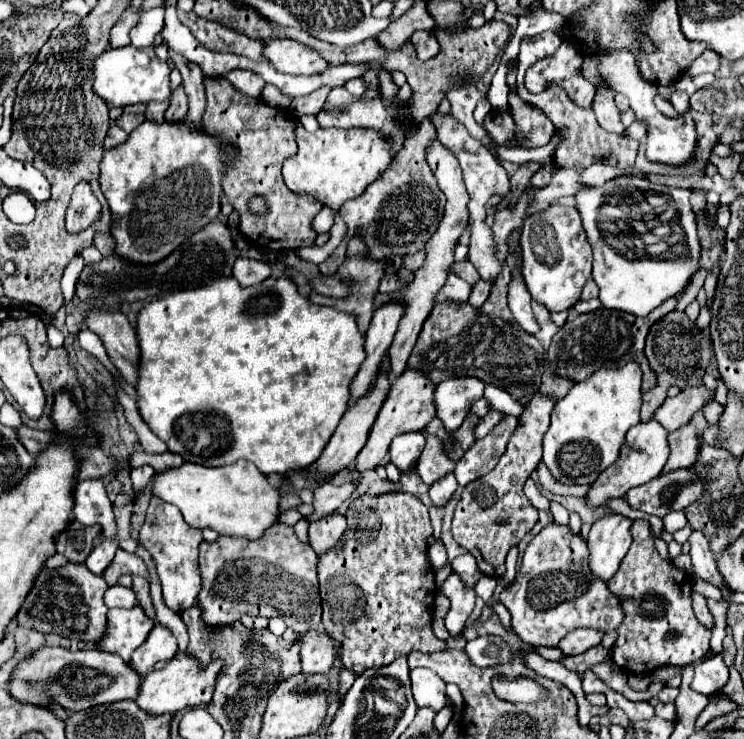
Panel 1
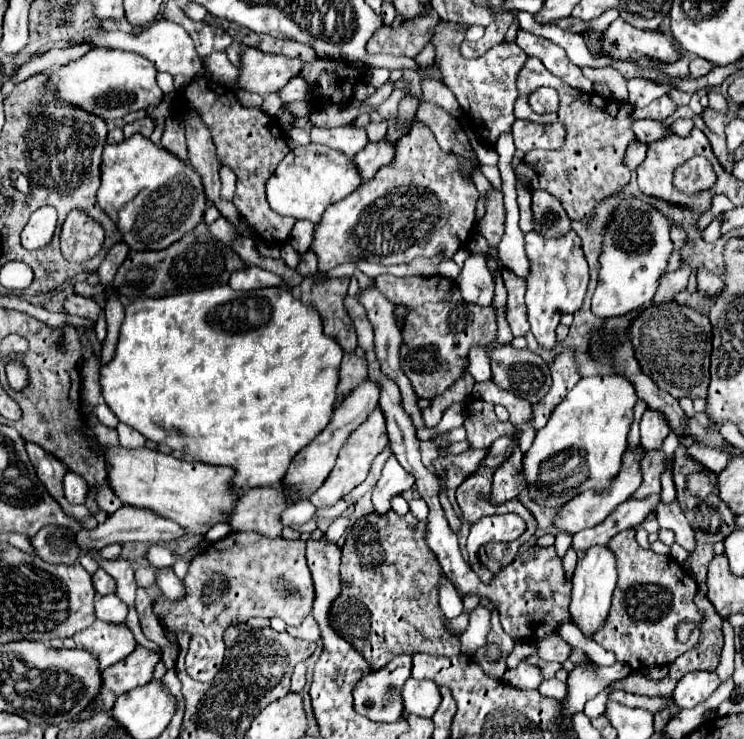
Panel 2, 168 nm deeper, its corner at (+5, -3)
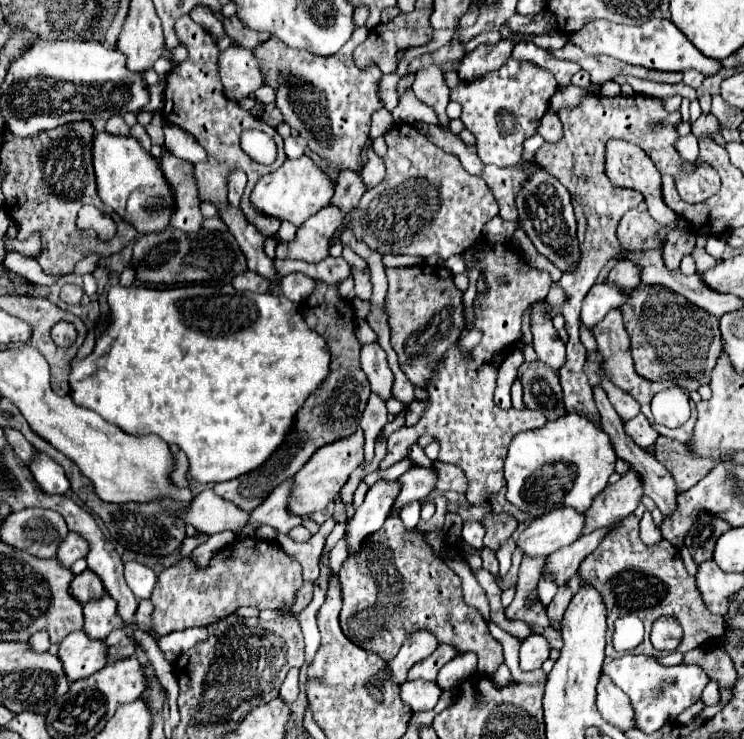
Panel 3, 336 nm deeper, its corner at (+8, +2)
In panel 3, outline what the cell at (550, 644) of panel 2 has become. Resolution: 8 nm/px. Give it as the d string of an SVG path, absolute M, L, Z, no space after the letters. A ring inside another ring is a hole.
M540 634L528 636L528 640L524 640L520 646L520 670L530 672L540 668L542 662L548 658L548 654L550 654L550 646L546 638L542 638Z

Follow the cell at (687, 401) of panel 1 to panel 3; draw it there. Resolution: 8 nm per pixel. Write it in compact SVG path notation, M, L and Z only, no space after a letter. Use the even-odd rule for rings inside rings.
M638 414L636 418L624 422L624 430L642 448L652 446L656 442L656 438L658 438L658 432L650 426L650 422L648 422L648 418L644 414Z

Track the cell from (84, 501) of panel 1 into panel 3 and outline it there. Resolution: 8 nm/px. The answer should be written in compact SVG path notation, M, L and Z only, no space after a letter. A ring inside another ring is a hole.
M36 452L30 462L30 472L34 474L34 480L40 484L40 488L46 494L66 494L70 488L70 482L62 470L60 464L56 464L48 454Z

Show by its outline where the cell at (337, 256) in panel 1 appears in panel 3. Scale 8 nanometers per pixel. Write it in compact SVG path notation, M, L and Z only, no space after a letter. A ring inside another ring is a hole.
M394 124L394 128L384 134L384 140L388 146L388 154L384 158L384 164L386 164L384 182L378 184L378 188L368 190L362 196L360 204L350 212L350 216L342 214L336 206L326 206L324 210L316 212L312 218L308 218L308 222L304 222L298 228L296 238L292 242L278 244L276 258L320 262L330 254L328 252L330 240L334 232L340 228L352 228L356 238L364 240L370 248L378 250L380 254L390 252L390 254L408 254L408 256L420 256L420 258L428 258L432 254L438 254L442 258L464 254L482 236L484 224L498 214L498 204L492 192L488 190L488 186L480 178L468 174L456 156L434 146L412 124Z

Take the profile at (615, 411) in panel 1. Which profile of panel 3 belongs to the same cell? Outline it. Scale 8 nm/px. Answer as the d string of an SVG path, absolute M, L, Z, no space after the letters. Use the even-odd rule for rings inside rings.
M568 412L568 416L548 422L544 428L520 432L506 456L506 500L528 516L542 516L552 508L572 506L586 512L596 494L604 490L614 472L616 454L610 436L596 428L588 418Z

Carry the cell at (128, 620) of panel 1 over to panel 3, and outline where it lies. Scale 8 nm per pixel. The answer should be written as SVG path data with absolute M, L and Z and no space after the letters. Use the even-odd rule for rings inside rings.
M78 630L62 640L58 648L58 658L64 666L64 674L68 674L68 682L76 682L80 678L88 678L106 666L104 642L88 640L88 636Z

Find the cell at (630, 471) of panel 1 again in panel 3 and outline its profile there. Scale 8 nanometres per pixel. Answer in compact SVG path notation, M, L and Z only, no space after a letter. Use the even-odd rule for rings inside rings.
M558 508L532 520L516 544L524 556L540 558L572 544L582 528L584 514L578 514L574 508Z

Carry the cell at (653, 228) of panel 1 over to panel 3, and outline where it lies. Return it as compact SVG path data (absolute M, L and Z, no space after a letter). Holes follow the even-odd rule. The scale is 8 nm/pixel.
M608 282L594 284L582 302L582 324L592 330L596 322L600 322L608 314L610 308L618 308L626 300L628 298L620 292L618 286L612 286Z

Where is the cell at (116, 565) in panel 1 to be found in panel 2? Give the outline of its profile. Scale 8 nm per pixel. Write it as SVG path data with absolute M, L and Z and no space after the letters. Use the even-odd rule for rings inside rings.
M101 567L95 571L95 575L93 575L93 585L95 585L95 589L97 589L97 593L101 593L101 595L107 595L107 593L115 593L115 579L107 573L107 571L103 571Z

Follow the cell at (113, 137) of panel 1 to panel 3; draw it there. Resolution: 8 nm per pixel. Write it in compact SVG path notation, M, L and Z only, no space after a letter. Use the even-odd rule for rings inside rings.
M112 116L106 124L106 130L110 134L118 134L118 136L128 136L130 134L130 126L122 120L122 116Z

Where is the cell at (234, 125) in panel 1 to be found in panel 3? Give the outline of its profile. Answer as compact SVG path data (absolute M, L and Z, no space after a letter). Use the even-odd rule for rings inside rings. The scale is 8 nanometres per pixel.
M184 16L184 18L178 18L176 20L176 26L174 26L174 32L176 32L176 38L182 46L188 48L188 58L184 62L178 62L172 66L172 70L168 72L166 76L166 92L164 92L164 104L166 104L166 120L170 124L176 124L180 126L182 130L186 130L188 134L192 134L196 138L196 142L206 150L206 160L204 162L198 162L194 164L194 178L196 178L196 184L198 184L198 194L201 201L208 201L217 205L218 208L224 209L227 204L227 177L230 170L234 168L240 168L248 174L248 186L244 190L244 196L242 196L242 202L240 202L240 208L246 216L246 220L250 224L254 224L258 228L260 234L264 236L274 236L280 228L280 220L276 218L268 218L264 214L256 214L252 210L252 204L250 204L250 190L254 188L254 184L264 176L264 174L270 174L272 170L276 170L284 160L286 160L286 154L284 154L284 142L282 142L282 136L276 132L276 128L268 126L264 120L260 118L254 118L250 112L242 110L236 102L228 100L222 92L222 84L220 84L220 78L218 78L218 68L216 68L216 60L218 60L218 46L214 42L214 38L210 36L210 32L206 32L200 24L196 24L190 16ZM250 128L256 128L256 130L262 130L266 132L270 138L276 140L276 146L278 146L278 158L274 164L270 166L262 166L258 162L254 162L248 154L244 154L244 150L240 148L240 134L244 130L250 130Z

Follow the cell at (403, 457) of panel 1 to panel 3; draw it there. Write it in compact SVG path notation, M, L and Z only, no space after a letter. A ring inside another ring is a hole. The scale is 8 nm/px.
M376 482L364 498L364 504L356 508L354 516L348 520L346 526L346 544L348 544L348 554L356 556L360 552L360 546L368 536L374 534L374 530L380 530L384 520L388 518L392 504L396 500L396 494L400 494L400 484L398 482Z

